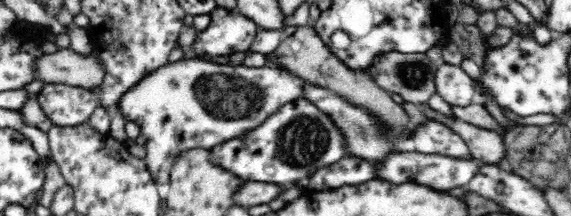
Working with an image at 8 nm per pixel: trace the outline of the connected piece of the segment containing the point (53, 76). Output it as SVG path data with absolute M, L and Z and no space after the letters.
M72 48L46 54L34 65L39 79L46 84L72 86L82 93L98 89L107 76L106 65L98 53L78 53Z

